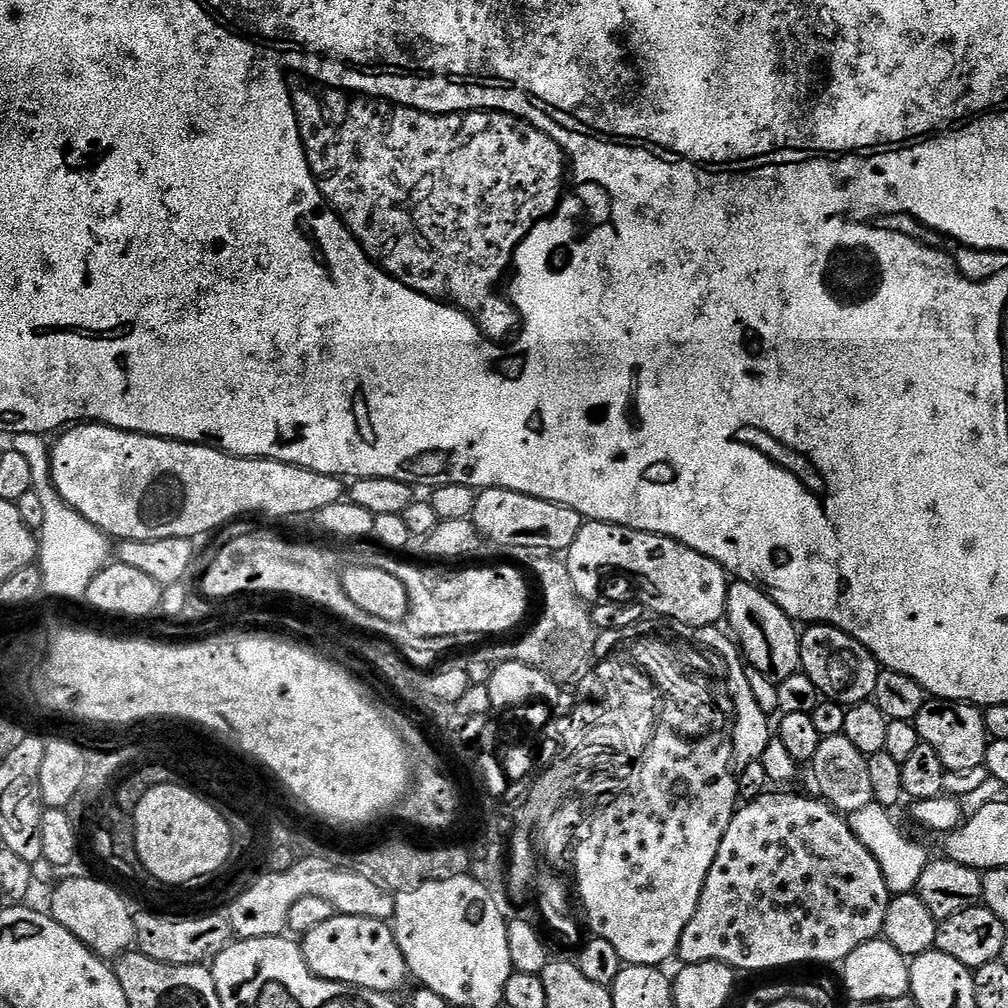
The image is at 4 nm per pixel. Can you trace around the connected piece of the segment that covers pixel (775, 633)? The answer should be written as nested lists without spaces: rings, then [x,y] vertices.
[[[733,579],[728,585],[726,624],[732,627],[732,630],[730,629],[731,635],[734,637],[746,664],[760,670],[766,678],[779,682],[801,671],[800,632],[797,625],[768,597],[768,593],[763,588],[748,584],[745,580]]]

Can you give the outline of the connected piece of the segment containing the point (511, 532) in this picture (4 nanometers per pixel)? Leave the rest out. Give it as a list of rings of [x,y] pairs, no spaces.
[[[485,488],[476,497],[471,522],[487,543],[500,548],[544,548],[540,550],[548,554],[564,554],[586,520],[570,506],[505,488]]]

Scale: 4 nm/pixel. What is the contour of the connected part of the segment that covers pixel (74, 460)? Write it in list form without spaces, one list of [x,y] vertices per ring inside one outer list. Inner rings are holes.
[[[81,422],[61,431],[55,440],[51,487],[68,505],[78,510],[82,518],[117,541],[199,538],[230,523],[235,516],[248,516],[251,512],[261,512],[272,520],[288,520],[291,516],[311,517],[326,510],[326,506],[341,503],[346,496],[345,481],[339,476],[318,474],[277,460],[231,456],[206,444],[187,444],[181,440],[118,430],[105,424]]]

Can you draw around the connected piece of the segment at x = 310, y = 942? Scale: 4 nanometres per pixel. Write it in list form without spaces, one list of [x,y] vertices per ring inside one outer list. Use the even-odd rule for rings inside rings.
[[[337,914],[330,922],[303,933],[302,947],[312,973],[327,980],[389,994],[396,994],[410,980],[408,963],[396,941],[393,925],[382,920]]]

